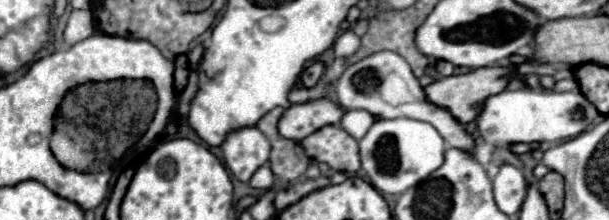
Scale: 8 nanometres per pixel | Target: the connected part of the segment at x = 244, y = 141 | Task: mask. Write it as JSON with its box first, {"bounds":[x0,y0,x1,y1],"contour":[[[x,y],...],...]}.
{"bounds":[221,126,271,182],"contour":[[[253,126],[231,132],[221,144],[221,150],[233,176],[241,182],[249,182],[253,172],[269,160],[271,144],[263,132]]]}

